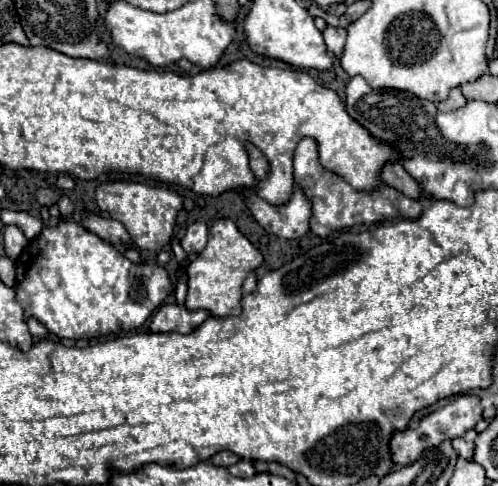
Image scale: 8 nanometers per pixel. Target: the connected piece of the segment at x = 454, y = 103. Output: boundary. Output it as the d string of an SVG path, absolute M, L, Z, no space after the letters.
M452 88L452 90L450 90L450 96L448 96L444 102L438 104L438 110L440 110L440 112L452 112L452 110L456 110L456 108L462 108L464 104L466 104L466 98L462 96L460 88Z

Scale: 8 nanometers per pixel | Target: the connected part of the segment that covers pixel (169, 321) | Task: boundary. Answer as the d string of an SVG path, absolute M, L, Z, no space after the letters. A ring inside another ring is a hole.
M164 304L158 308L150 322L152 332L180 332L190 334L194 328L198 328L206 318L212 314L208 310L188 310L186 306L178 304Z

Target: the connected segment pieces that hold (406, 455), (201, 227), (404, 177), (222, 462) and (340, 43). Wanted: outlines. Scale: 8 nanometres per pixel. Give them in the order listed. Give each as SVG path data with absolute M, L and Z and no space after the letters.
M462 394L462 396L456 396L456 400L428 416L422 418L420 426L418 428L406 428L404 432L396 432L390 440L390 450L392 450L392 458L396 464L408 464L408 462L414 462L416 458L420 458L420 454L424 454L426 448L432 448L432 446L440 446L440 442L448 440L448 438L456 438L456 436L462 436L466 430L474 428L476 422L480 422L482 418L482 404L480 404L480 398L474 396L474 394Z
M194 222L186 228L186 236L182 238L182 248L188 254L198 254L200 250L204 250L206 246L206 238L208 238L208 228L204 222Z
M398 162L386 164L386 166L382 168L382 182L388 184L388 186L392 186L392 188L396 188L396 190L400 190L400 192L402 192L404 196L408 196L408 198L420 200L420 196L422 196L422 190L420 190L418 180L414 180L414 178L404 170L404 166L398 164Z
M218 452L218 454L214 454L212 458L210 458L210 464L214 464L214 466L232 466L232 464L236 464L240 458L236 456L236 454L232 454L232 452Z
M326 26L324 34L324 42L328 46L328 50L336 56L340 56L340 50L344 50L344 38L346 38L346 30L344 28L334 28L334 26Z

